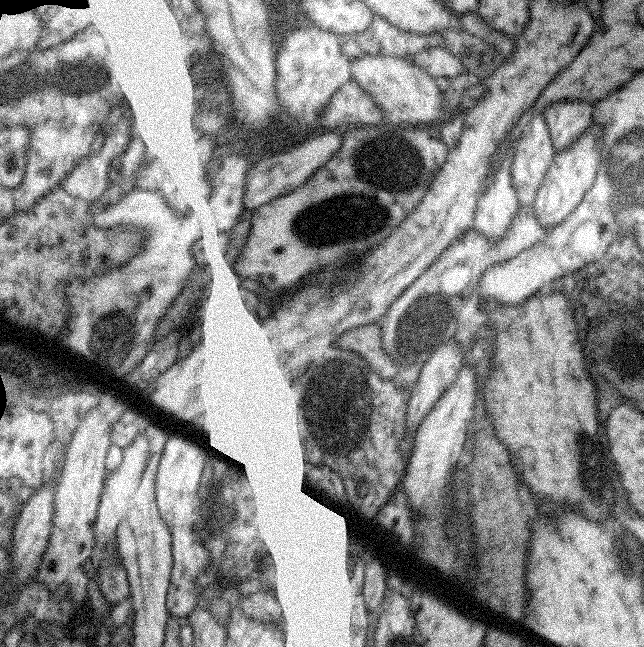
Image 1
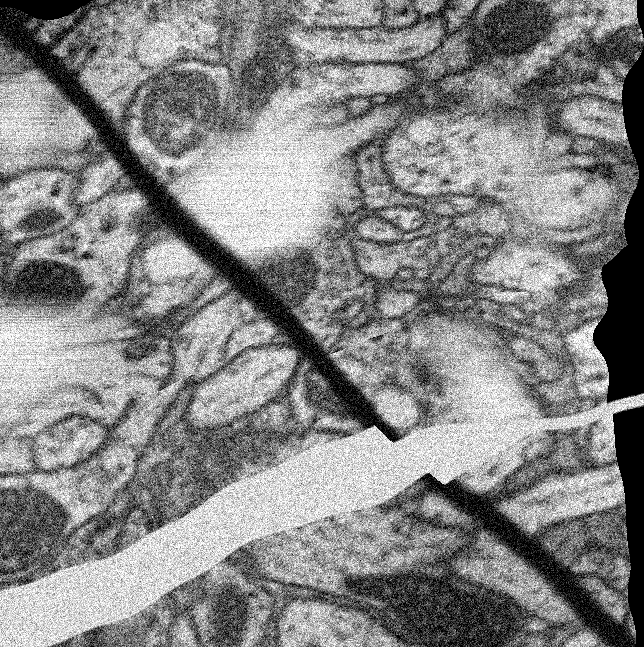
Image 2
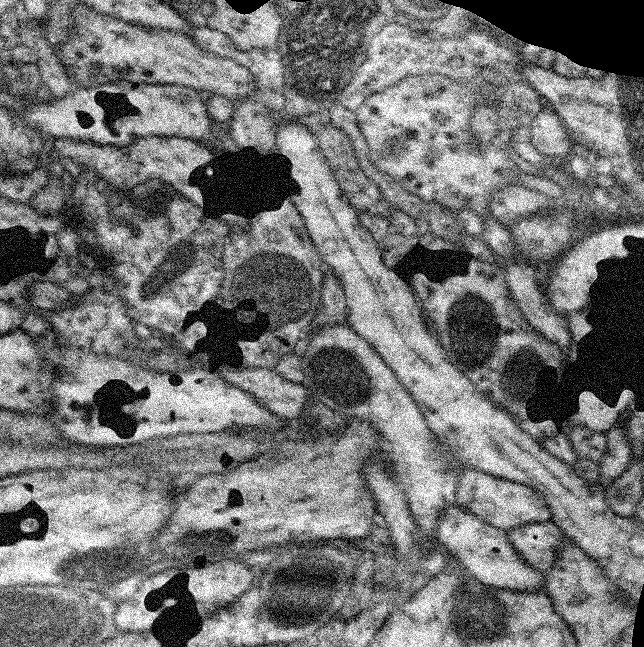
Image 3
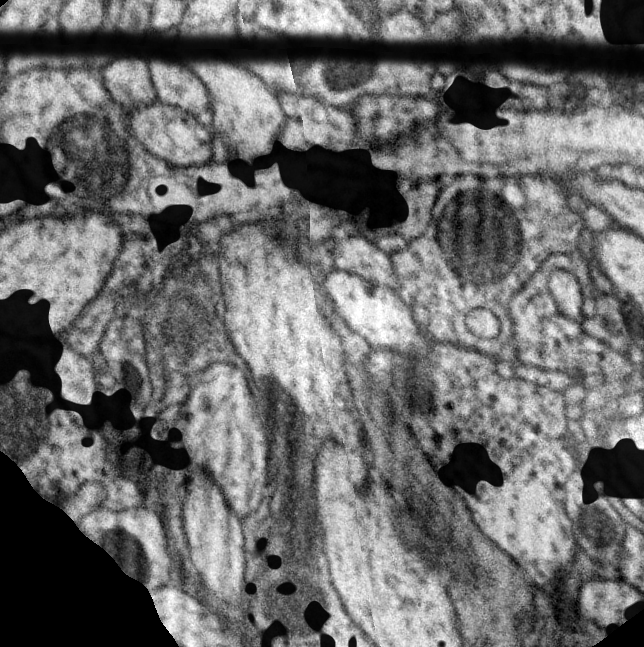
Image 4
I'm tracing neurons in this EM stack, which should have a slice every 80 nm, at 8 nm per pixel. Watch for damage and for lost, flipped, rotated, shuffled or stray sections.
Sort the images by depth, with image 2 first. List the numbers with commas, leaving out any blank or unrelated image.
2, 4, 1, 3

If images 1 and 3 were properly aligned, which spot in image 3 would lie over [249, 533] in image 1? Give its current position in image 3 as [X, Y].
[122, 241]

